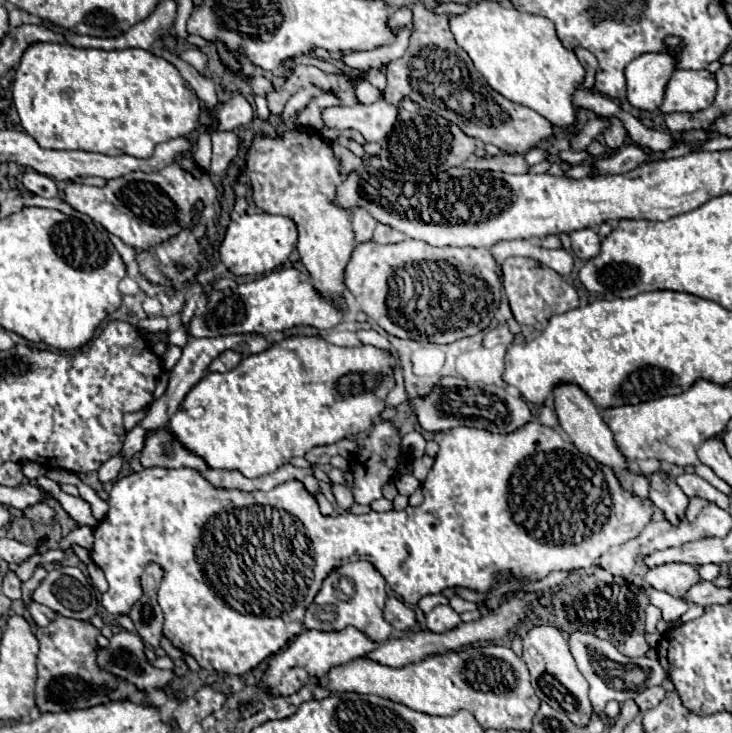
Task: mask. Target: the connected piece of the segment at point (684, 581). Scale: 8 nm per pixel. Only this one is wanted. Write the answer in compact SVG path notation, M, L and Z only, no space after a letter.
M666 563L646 571L644 581L658 591L666 591L674 597L682 597L692 583L698 583L698 571L688 563Z

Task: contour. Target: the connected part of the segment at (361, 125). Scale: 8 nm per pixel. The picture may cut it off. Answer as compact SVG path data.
M378 99L372 105L354 105L354 107L326 107L322 119L326 127L332 129L356 129L364 135L366 141L378 143L396 123L398 109Z

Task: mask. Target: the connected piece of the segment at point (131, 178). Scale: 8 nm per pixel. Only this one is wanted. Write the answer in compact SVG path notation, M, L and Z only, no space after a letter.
M188 159L174 161L156 173L130 171L126 177L108 179L104 187L90 187L72 183L66 187L66 203L70 203L76 211L86 213L94 221L98 221L108 233L120 237L126 245L134 249L144 249L164 239L176 235L182 227L190 225L190 217L194 213L194 201L202 199L204 209L200 211L202 223L210 229L214 225L214 205L218 201L216 187L210 181L210 175L202 173L194 163L194 177Z

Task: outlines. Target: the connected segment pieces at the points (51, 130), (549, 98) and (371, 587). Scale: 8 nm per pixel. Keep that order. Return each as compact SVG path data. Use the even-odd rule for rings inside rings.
M32 43L16 69L12 99L22 127L44 149L82 149L104 155L134 155L148 159L156 143L188 137L198 127L200 101L180 71L150 51L132 49L78 49L68 43Z
M482 1L472 5L464 15L452 17L450 29L456 43L470 55L474 67L494 91L534 109L554 127L570 129L576 123L572 95L582 85L586 71L576 55L560 43L548 19L520 13L496 1Z
M354 561L354 563L344 563L336 569L330 571L330 575L324 579L322 589L314 597L312 605L306 609L304 615L304 625L306 629L318 629L318 631L340 631L348 625L364 631L370 639L374 641L386 641L392 633L392 627L384 623L382 617L382 607L386 603L386 581L378 573L378 569L370 561ZM346 577L352 583L352 595L342 593L338 581Z

